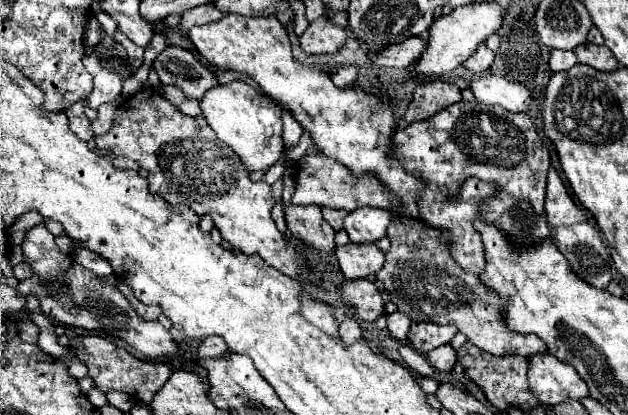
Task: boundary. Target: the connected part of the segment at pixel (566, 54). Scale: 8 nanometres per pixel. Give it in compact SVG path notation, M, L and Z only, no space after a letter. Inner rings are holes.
M552 49L552 57L550 57L550 69L552 71L568 71L576 63L578 61L576 61L574 51L558 51L558 49Z

